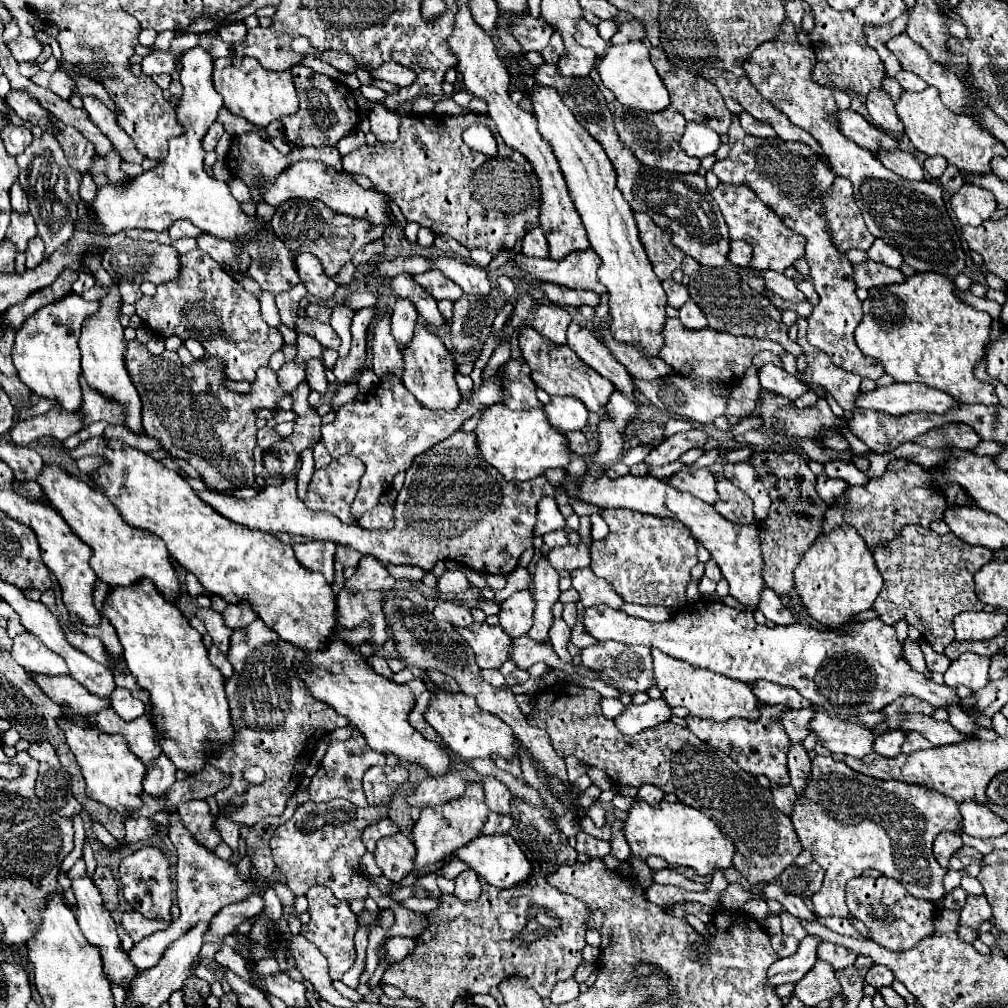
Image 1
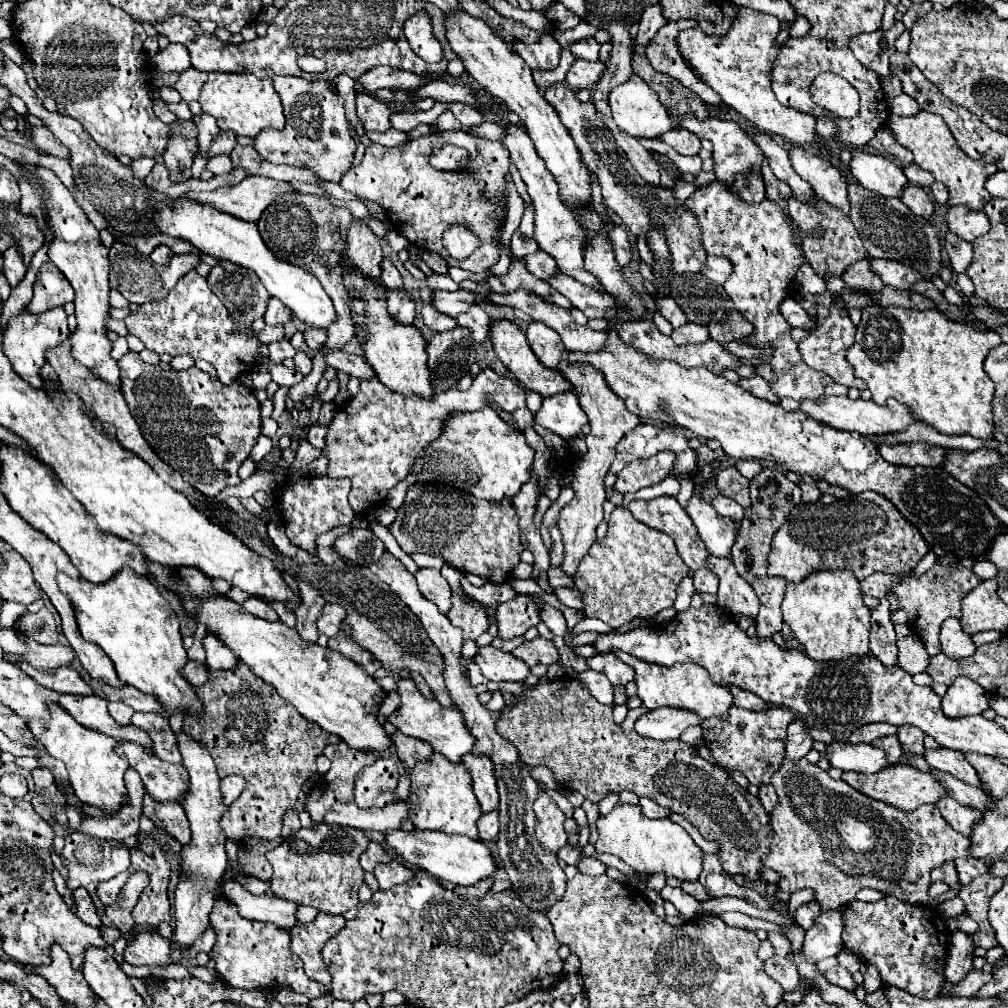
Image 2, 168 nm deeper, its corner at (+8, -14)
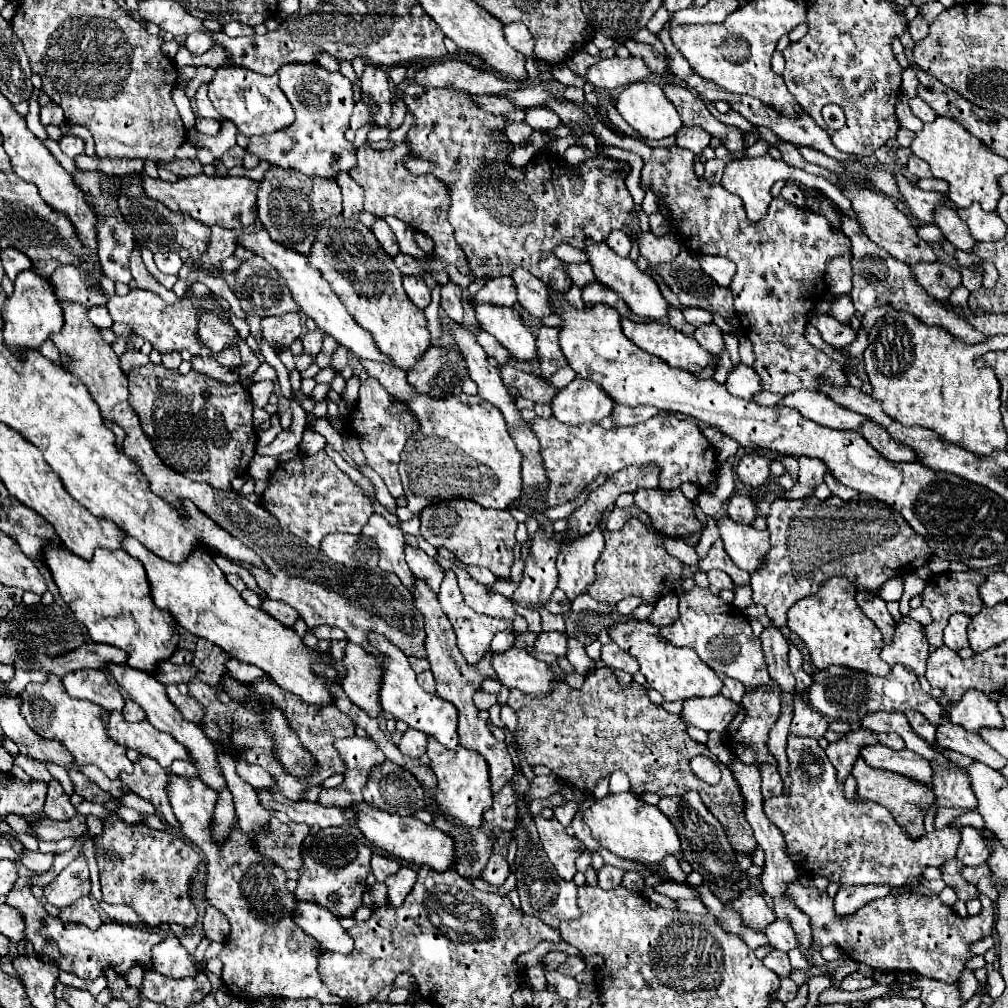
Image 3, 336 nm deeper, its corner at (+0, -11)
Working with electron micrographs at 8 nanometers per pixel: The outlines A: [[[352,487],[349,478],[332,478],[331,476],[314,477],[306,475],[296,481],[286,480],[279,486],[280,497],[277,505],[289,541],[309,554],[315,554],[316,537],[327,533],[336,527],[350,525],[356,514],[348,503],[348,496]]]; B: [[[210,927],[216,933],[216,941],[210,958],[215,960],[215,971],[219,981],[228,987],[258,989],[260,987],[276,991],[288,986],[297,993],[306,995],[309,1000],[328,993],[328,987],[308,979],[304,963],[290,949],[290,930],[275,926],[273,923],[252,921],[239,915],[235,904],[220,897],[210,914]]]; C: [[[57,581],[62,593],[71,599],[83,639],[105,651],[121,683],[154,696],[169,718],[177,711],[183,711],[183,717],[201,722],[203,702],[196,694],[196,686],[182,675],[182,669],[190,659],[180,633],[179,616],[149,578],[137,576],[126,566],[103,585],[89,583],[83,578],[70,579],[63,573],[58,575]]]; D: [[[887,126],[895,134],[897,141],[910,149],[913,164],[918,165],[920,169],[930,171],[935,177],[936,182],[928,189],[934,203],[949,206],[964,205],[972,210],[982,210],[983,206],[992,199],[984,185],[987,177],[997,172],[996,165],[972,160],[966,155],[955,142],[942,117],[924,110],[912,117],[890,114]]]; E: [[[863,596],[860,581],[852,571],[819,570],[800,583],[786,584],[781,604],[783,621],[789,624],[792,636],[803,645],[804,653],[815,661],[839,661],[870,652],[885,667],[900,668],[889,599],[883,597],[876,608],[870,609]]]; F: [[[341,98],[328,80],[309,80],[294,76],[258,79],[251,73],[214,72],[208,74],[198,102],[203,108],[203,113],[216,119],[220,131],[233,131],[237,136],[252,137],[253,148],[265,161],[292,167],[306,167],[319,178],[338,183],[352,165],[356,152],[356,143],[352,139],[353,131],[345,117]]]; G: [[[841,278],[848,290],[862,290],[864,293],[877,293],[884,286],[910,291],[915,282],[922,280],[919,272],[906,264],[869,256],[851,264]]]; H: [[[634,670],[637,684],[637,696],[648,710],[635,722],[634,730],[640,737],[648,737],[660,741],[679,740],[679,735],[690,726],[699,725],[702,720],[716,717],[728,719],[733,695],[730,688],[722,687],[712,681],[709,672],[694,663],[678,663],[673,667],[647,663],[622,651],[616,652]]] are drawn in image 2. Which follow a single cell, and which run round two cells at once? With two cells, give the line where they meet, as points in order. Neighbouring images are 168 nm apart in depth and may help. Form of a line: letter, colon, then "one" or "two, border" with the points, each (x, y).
A: one
B: one
C: one
D: two, border (936, 182), (940, 182), (948, 190), (948, 203)
E: two, border (870, 609), (868, 638), (870, 651)
F: two, border (273, 78), (274, 90), (279, 95), (285, 121), (280, 129), (267, 127), (253, 138)
G: two, border (870, 258), (869, 267), (884, 285)
H: two, border (648, 710), (659, 706), (673, 706), (675, 708), (691, 710), (702, 719)

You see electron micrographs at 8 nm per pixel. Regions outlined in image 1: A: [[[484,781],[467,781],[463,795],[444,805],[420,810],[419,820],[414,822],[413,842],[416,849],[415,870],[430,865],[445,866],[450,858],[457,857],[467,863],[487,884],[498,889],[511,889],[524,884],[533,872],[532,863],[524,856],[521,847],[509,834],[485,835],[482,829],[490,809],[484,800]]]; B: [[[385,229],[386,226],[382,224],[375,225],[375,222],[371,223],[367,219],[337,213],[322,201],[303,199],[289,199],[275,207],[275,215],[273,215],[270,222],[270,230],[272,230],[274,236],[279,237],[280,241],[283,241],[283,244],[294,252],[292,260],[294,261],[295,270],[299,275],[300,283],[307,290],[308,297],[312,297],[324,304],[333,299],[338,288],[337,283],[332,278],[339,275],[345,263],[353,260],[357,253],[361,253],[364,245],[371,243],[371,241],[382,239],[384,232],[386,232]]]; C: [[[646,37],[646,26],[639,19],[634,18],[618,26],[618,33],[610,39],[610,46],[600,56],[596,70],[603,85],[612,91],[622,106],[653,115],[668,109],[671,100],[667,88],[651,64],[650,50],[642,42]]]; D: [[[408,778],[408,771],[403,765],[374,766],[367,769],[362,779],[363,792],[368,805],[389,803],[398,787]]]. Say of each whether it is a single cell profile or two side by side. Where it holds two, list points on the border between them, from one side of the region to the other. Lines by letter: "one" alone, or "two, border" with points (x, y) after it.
A: two, border (481, 834), (460, 845), (451, 854), (452, 856)
B: two, border (294, 253), (308, 252), (313, 255), (322, 265), (323, 270), (332, 277)
C: two, border (641, 41), (635, 39), (628, 42), (610, 44)
D: one

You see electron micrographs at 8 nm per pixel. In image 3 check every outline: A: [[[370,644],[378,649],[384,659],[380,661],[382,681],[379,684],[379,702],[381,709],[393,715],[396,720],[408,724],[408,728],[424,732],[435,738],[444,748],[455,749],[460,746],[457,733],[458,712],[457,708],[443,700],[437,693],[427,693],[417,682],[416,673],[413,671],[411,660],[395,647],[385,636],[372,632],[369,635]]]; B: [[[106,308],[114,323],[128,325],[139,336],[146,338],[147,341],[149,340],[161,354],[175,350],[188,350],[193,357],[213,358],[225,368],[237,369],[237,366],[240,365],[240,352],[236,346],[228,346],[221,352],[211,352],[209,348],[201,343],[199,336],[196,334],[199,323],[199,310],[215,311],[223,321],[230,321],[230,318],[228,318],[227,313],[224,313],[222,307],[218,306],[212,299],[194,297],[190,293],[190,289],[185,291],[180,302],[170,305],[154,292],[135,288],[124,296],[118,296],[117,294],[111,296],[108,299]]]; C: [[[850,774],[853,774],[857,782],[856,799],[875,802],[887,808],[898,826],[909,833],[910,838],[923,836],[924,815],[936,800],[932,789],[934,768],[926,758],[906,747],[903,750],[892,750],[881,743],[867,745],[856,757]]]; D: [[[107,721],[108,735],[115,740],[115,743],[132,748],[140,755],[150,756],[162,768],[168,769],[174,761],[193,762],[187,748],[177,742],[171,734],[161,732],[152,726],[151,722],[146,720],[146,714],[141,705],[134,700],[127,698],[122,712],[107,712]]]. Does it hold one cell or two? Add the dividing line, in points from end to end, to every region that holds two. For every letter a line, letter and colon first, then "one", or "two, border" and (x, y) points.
A: one
B: one
C: two, border (860, 754), (873, 767), (894, 771), (931, 787)
D: two, border (122, 712), (121, 714), (128, 721), (145, 719)

